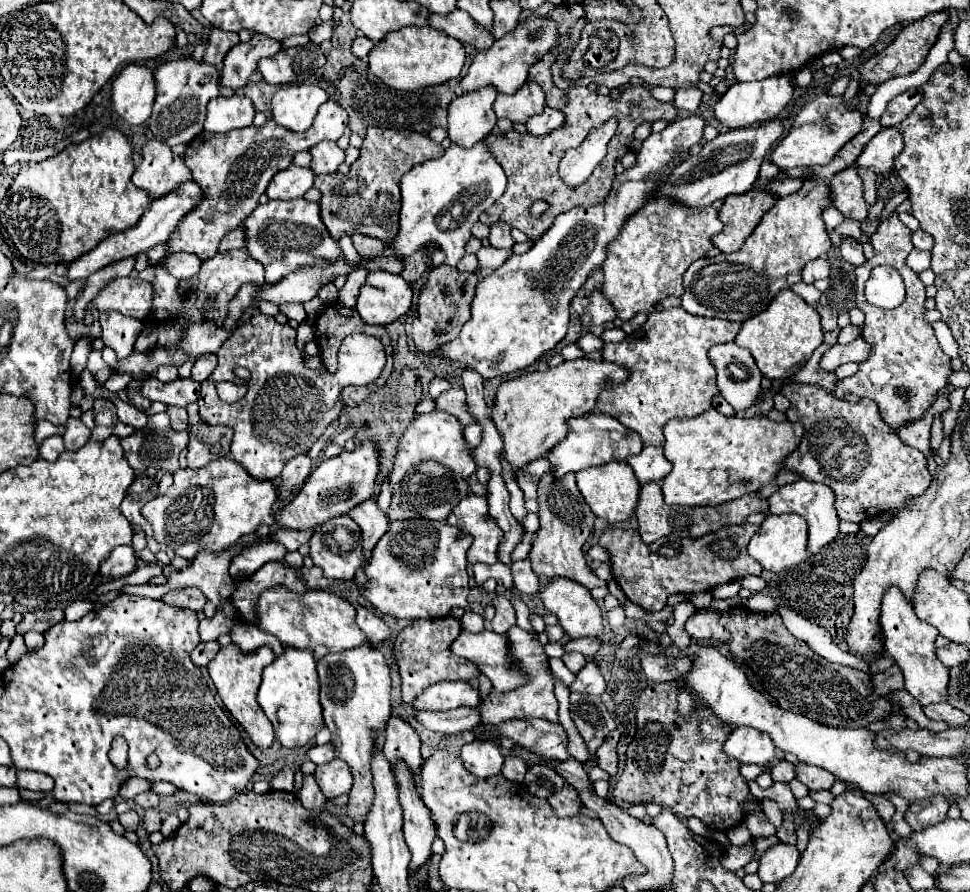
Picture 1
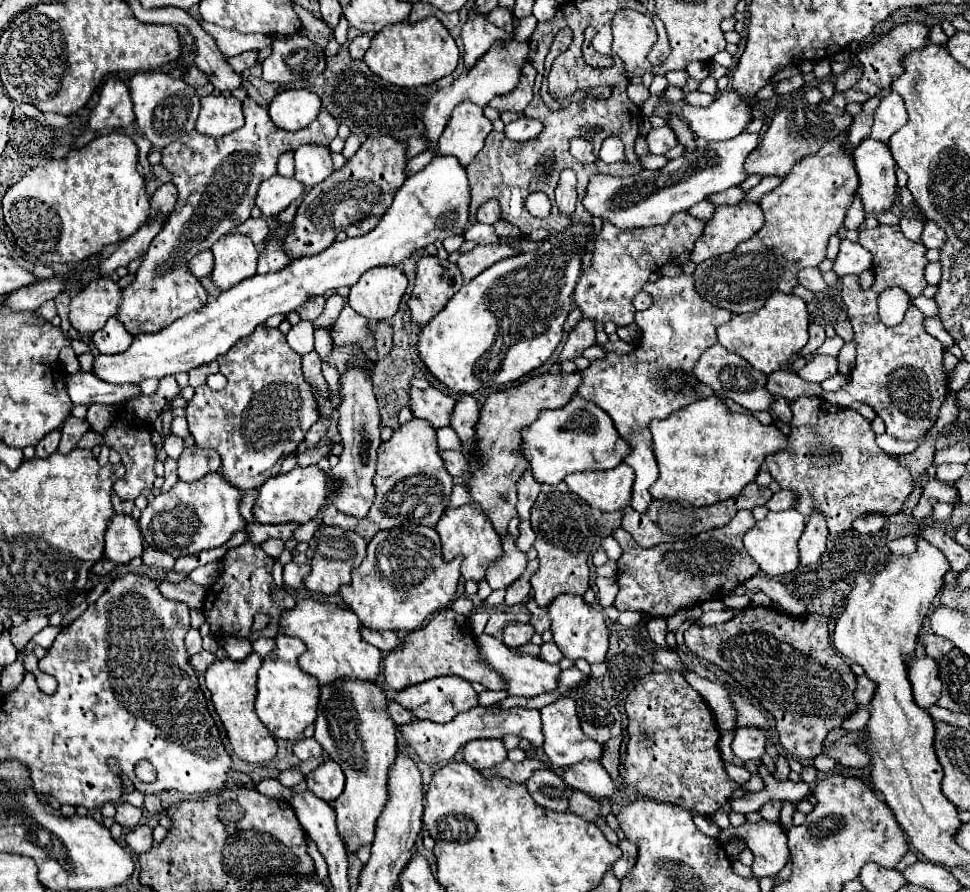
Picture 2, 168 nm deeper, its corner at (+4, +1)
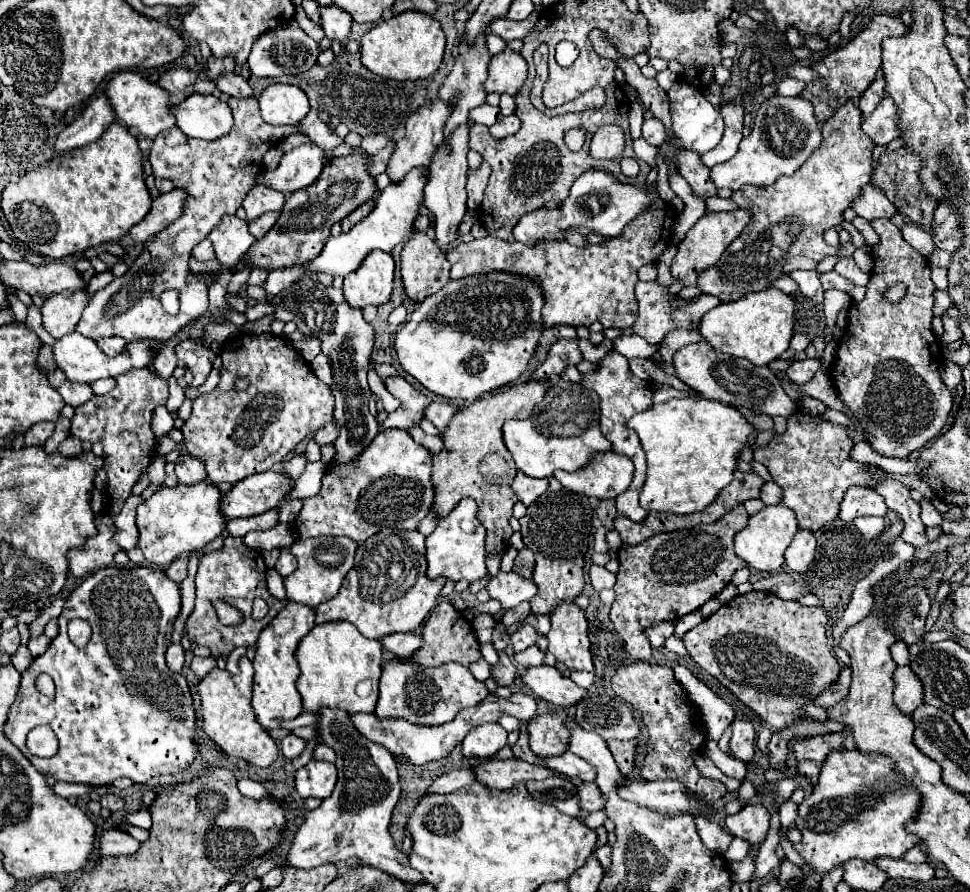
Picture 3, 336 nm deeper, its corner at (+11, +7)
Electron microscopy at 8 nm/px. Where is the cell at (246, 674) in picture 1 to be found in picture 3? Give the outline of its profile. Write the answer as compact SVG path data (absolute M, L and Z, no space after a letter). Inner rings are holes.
M248 657L238 659L240 673L232 675L230 671L212 669L204 679L198 683L198 693L202 697L202 715L204 715L204 731L206 735L228 755L240 757L252 765L268 767L276 759L276 743L274 739L258 725L250 699L252 699L252 677L254 669Z

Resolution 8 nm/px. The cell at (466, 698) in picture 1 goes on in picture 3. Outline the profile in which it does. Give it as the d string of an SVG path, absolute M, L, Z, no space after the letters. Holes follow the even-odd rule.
M384 661L380 677L380 699L376 705L376 715L386 717L404 717L420 725L440 725L456 717L460 709L472 707L488 697L484 683L476 681L472 673L462 665L440 665L440 667L422 667L410 665L404 661Z

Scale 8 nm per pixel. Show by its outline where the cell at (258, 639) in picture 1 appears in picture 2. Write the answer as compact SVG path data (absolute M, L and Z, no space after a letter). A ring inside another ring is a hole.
M225 637L223 639L223 649L227 651L229 659L233 661L243 661L251 653L251 643L237 639L237 637Z

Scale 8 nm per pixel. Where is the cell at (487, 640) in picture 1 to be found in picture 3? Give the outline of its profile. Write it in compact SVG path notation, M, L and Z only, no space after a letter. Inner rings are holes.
M550 665L528 667L520 679L532 691L532 695L558 707L576 705L576 701L586 695L586 689L578 687L570 677L564 677L556 667Z

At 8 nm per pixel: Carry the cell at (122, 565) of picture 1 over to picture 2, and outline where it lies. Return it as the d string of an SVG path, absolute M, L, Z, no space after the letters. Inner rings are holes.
M115 513L105 531L105 555L117 565L127 565L143 553L143 535L137 519L125 513Z

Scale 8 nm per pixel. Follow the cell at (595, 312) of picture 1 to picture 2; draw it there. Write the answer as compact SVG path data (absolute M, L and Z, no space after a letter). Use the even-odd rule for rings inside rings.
M583 319L571 333L569 333L569 339L563 347L563 351L559 353L559 359L557 363L563 363L567 359L575 359L575 357L581 357L581 353L591 347L595 343L595 323L591 319Z

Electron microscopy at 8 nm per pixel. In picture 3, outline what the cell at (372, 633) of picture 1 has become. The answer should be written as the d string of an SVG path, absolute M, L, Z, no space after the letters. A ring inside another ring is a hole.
M390 633L390 635L380 637L378 641L384 649L388 649L400 657L412 657L412 653L422 645L420 635L416 635L416 633Z

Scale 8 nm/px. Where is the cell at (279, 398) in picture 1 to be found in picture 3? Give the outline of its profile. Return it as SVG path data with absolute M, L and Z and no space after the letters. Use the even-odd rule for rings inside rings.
M272 333L262 335L238 335L228 339L222 349L222 367L220 367L220 383L212 393L200 395L192 403L192 415L184 423L184 443L190 455L204 461L208 479L212 483L238 483L248 475L262 473L272 469L276 463L284 461L284 457L308 435L316 433L322 425L332 421L332 393L326 383L322 383L306 365L302 355L294 349L294 345L282 337ZM238 379L248 379L248 389L236 389Z

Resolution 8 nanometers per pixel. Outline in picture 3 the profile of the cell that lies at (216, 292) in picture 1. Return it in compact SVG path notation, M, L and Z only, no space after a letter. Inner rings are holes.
M236 215L224 217L224 221L216 225L216 229L212 229L208 239L214 245L218 263L222 265L222 269L228 271L236 271L238 263L242 263L244 255L256 241L248 231L246 221L238 219Z

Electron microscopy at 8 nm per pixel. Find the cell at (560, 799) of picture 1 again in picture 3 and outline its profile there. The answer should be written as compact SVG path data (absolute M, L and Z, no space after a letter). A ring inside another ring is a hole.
M580 783L578 797L580 797L580 811L584 815L600 811L604 807L604 795L600 793L596 783Z

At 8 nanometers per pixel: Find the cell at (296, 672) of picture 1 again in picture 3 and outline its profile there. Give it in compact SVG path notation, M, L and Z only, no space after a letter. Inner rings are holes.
M288 603L276 617L260 633L256 641L256 657L254 657L254 697L252 697L252 709L256 713L256 721L264 729L276 729L282 725L282 721L298 717L302 707L302 697L296 691L296 679L300 675L300 669L294 661L294 651L298 647L298 641L314 627L314 611L300 603Z

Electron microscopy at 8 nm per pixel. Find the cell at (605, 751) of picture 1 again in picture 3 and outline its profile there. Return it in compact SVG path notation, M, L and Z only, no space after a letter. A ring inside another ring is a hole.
M610 739L608 741L608 749L614 755L614 759L616 759L618 769L620 769L622 775L626 775L626 773L632 771L632 765L634 765L634 747L636 747L634 739L626 739L626 741Z

